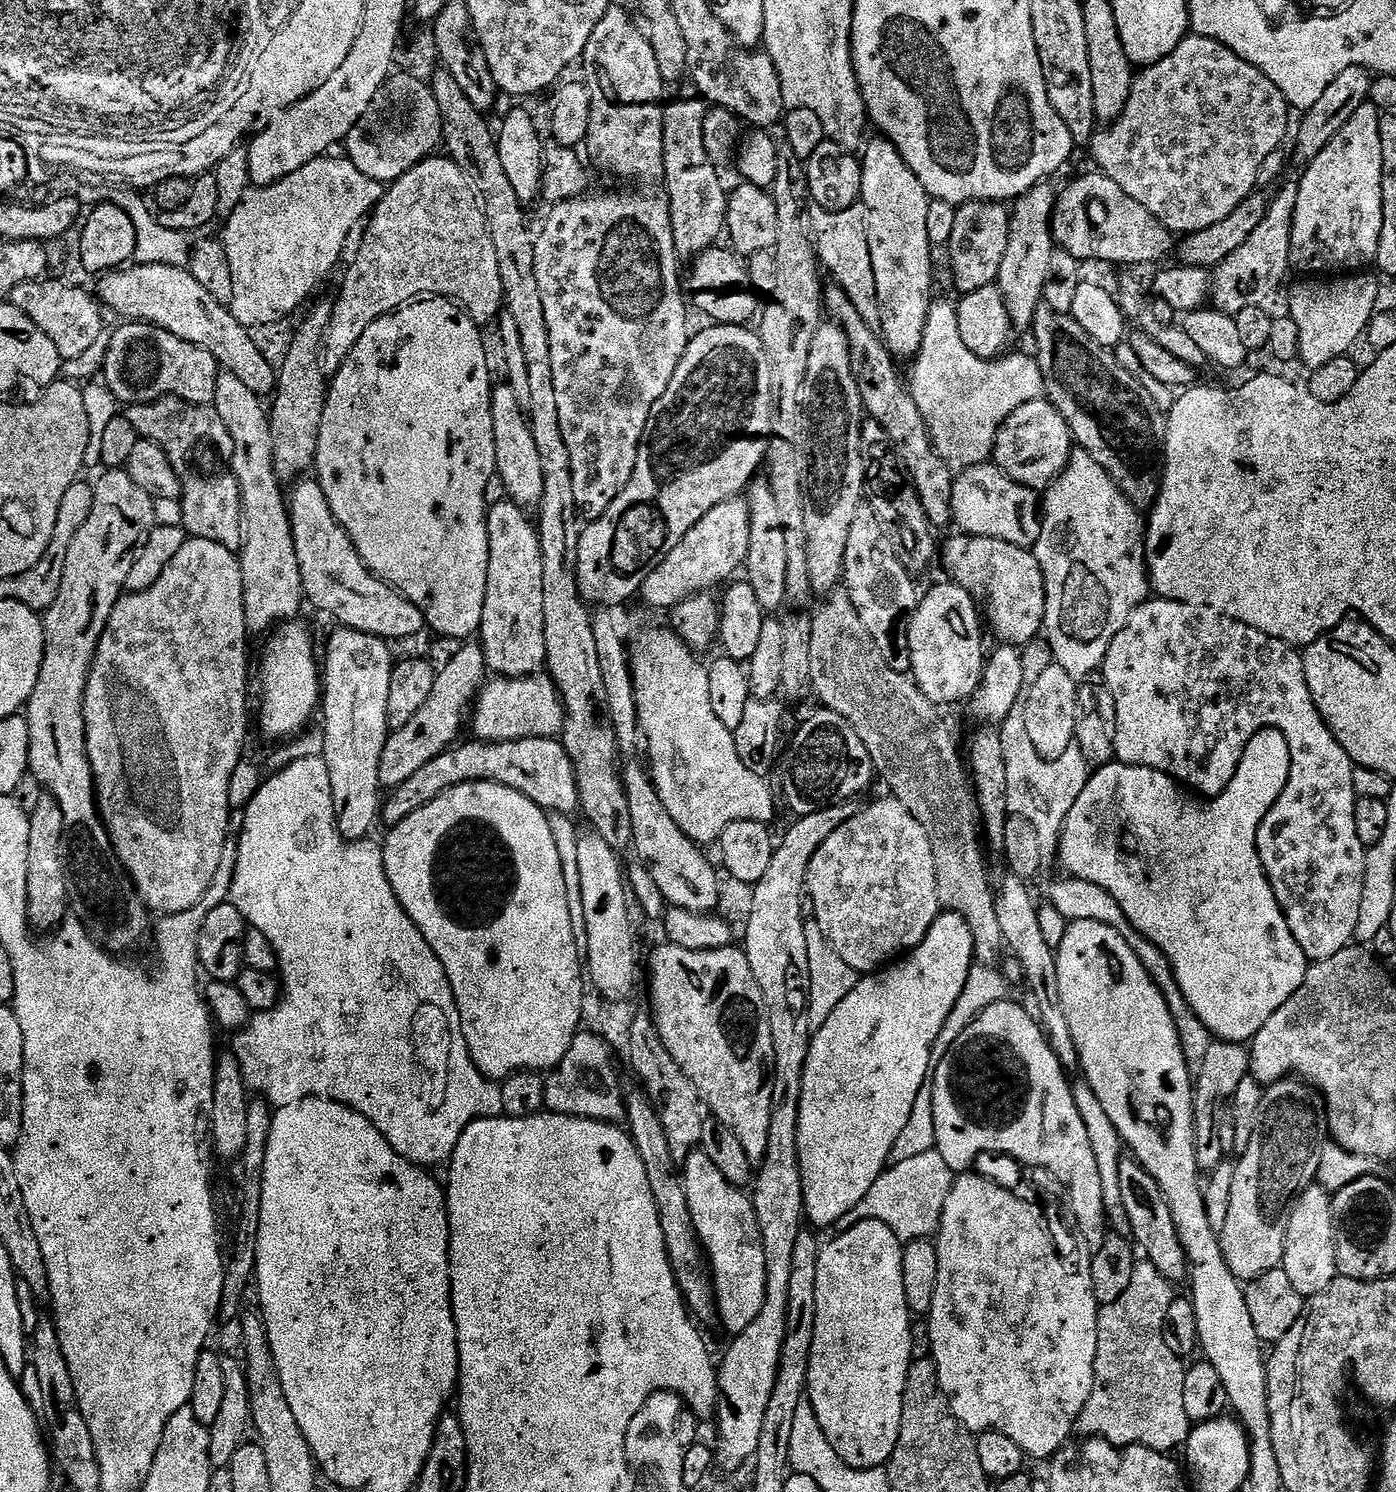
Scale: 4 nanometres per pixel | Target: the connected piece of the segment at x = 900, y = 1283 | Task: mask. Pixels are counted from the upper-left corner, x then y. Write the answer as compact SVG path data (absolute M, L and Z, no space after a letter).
M857 1220L851 1226L820 1250L818 1322L814 1322L814 1346L808 1359L806 1399L814 1406L818 1426L842 1462L851 1468L879 1468L891 1461L900 1437L906 1378L914 1359L914 1314L906 1302L902 1241L890 1226L877 1220Z

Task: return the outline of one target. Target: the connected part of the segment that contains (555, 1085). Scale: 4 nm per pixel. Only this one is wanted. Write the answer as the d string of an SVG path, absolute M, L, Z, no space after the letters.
M587 1030L578 1032L565 1058L545 1077L546 1110L560 1116L600 1120L604 1123L623 1121L627 1115L624 1092L618 1085L608 1082L608 1066L612 1057L614 1051L604 1037Z

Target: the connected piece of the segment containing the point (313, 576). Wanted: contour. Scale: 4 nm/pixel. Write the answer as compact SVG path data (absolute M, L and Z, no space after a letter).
M301 478L295 481L293 492L290 492L290 515L292 517L292 533L294 546L298 554L298 570L302 574L302 586L309 605L313 604L320 612L333 616L345 629L353 632L365 632L371 636L378 636L382 640L408 640L420 631L425 631L424 611L414 602L410 602L398 589L374 575L366 566L356 549L350 534L334 516L326 494L322 490L319 479Z

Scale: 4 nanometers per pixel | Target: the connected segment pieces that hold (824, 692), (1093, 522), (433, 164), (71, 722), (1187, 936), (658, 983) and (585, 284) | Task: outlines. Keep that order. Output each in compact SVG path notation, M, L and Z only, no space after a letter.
M843 594L844 596L829 595L824 605L819 605L818 611L812 617L812 637L810 638L810 678L812 679L812 691L815 699L820 699L825 709L830 712L842 714L842 718L846 718L854 726L854 730L858 730L858 738L862 738L862 742L866 742L866 750L870 750L872 760L875 762L879 775L884 775L886 783L892 787L891 795L895 799L902 802L902 806L906 806L906 810L910 810L910 814L914 814L914 818L918 818L918 822L926 830L926 834L932 843L934 850L934 866L938 874L938 898L941 905L947 911L957 912L962 914L962 918L966 918L966 922L972 930L972 936L976 940L975 959L981 965L992 964L1000 956L1000 951L1005 951L1004 934L1002 926L998 922L998 910L996 909L996 893L994 891L994 880L988 877L988 864L984 861L984 844L982 839L982 821L980 819L980 807L976 802L976 789L973 787L972 778L970 775L969 765L966 763L965 757L962 755L962 748L956 745L956 736L952 733L950 725L944 721L944 716L938 705L930 698L926 698L926 694L922 694L922 690L914 683L911 675L899 672L898 669L892 668L890 661L884 657L884 652L879 648L877 637L870 630L866 630L866 626L861 622L858 610L854 606L851 595Z
M1083 450L1073 451L1071 459L1068 460L1066 470L1043 493L1042 519L1044 521L1044 530L1042 538L1036 543L1034 551L1044 571L1044 581L1046 582L1046 614L1044 615L1043 631L1046 633L1046 636L1048 632L1048 644L1044 641L1044 638L1037 638L1031 640L1029 644L1023 645L1022 670L1026 670L1024 682L1025 685L1038 682L1038 674L1042 674L1042 670L1049 668L1054 661L1062 666L1062 670L1066 670L1066 674L1070 674L1070 678L1074 678L1077 682L1084 682L1089 679L1087 676L1091 672L1099 673L1103 669L1104 659L1110 650L1110 642L1114 638L1118 638L1118 634L1124 629L1126 622L1130 622L1130 614L1134 614L1134 610L1139 604L1143 604L1145 600L1149 599L1150 560L1146 555L1146 520L1142 515L1141 509L1137 508L1128 499L1127 494L1116 484L1114 478L1098 462L1094 462L1094 458L1090 458L1088 452Z
M431 155L427 160L423 160L421 164L414 166L406 174L402 174L402 178L393 180L391 184L387 185L384 197L372 209L367 224L363 229L363 232L365 231L364 241L361 242L360 249L357 250L356 257L353 258L352 265L349 266L348 273L344 276L344 285L340 288L340 294L334 298L330 326L328 327L328 333L324 336L324 366L329 373L335 374L342 367L350 354L350 350L354 350L354 346L358 346L358 338L362 338L362 334L366 334L370 322L378 322L378 318L382 318L386 313L395 312L396 309L404 307L405 304L415 301L417 298L424 298L429 294L436 298L451 298L455 303L461 305L464 311L481 326L487 326L491 320L493 323L505 311L502 274L498 274L498 254L494 254L494 242L490 238L490 230L484 217L484 209L480 203L480 197L476 187L472 185L472 179L447 155Z
M108 470L100 481L95 481L96 498L90 512L90 518L82 522L74 542L68 547L64 559L64 577L58 590L54 606L43 613L44 621L44 662L38 676L38 686L26 705L26 719L30 726L30 758L28 770L36 777L41 789L53 796L62 810L64 819L64 851L68 865L68 878L74 900L84 907L82 919L89 932L100 946L113 954L132 952L144 939L150 936L150 910L138 894L136 883L128 877L128 871L122 866L116 848L112 845L110 834L106 830L100 809L96 807L96 783L86 744L86 718L84 717L84 699L92 663L96 658L98 644L114 606L126 592L126 578L134 570L134 562L142 554L150 534L158 526L155 518L155 500L142 486L130 478L126 470Z
M1263 728L1258 730L1258 734L1254 734L1254 738L1250 738L1230 786L1226 786L1224 793L1215 798L1201 798L1185 790L1171 776L1153 768L1113 762L1107 764L1105 768L1095 769L1089 775L1082 794L1078 794L1078 802L1074 802L1074 810L1070 810L1064 823L1064 833L1058 849L1058 864L1068 871L1065 873L1069 877L1094 882L1094 886L1102 886L1102 890L1106 890L1116 899L1118 906L1122 906L1122 914L1130 918L1134 930L1150 938L1150 942L1154 942L1154 946L1158 946L1158 950L1162 950L1162 954L1170 958L1170 966L1174 966L1174 974L1178 978L1178 986L1186 1002L1190 1002L1198 1018L1202 1018L1206 1030L1210 1030L1216 1040L1235 1044L1252 1041L1258 1034L1258 1030L1262 1030L1262 1026L1266 1026L1266 1022L1270 1022L1270 1018L1274 1018L1274 1014L1278 1014L1278 1010L1282 1010L1282 1006L1290 1002L1290 998L1296 993L1298 986L1302 986L1308 973L1310 963L1308 955L1304 953L1302 946L1298 946L1298 942L1294 942L1294 934L1290 934L1290 926L1270 886L1258 850L1258 830L1266 814L1270 814L1274 802L1278 802L1278 798L1286 790L1291 765L1290 742L1286 742L1286 734L1282 734L1282 730L1277 728Z
M671 942L664 945L652 956L652 1008L650 1015L656 1021L656 1029L660 1035L660 1041L670 1050L674 1062L682 1066L684 1073L694 1082L694 1086L700 1092L700 1099L704 1101L707 1111L715 1119L721 1120L730 1130L734 1130L738 1142L746 1149L746 1156L750 1158L752 1165L756 1166L763 1161L766 1148L770 1146L770 1124L772 1112L776 1108L776 1055L774 1054L774 1034L770 1026L770 1014L768 1013L768 1001L765 1000L762 990L758 986L758 978L754 976L754 970L750 968L750 962L746 954L739 947L729 946L718 950L686 950L682 946Z
M652 188L645 192L604 192L601 196L592 195L575 196L573 200L551 205L547 209L549 212L544 220L544 229L535 237L534 246L534 274L538 274L538 290L542 290L542 306L546 306L546 326L550 330L550 363L554 365L554 398L558 398L558 423L562 425L562 438L566 438L566 450L570 450L576 507L583 515L584 512L588 515L589 521L600 519L610 502L614 502L614 498L618 498L618 494L622 494L625 486L632 481L640 439L646 430L650 410L654 402L666 394L666 386L670 386L670 378L674 378L674 370L678 370L678 362L683 358L690 339L689 305L682 287L682 276L680 280L681 261L676 255L672 215L668 213L667 203L661 197L659 200Z

